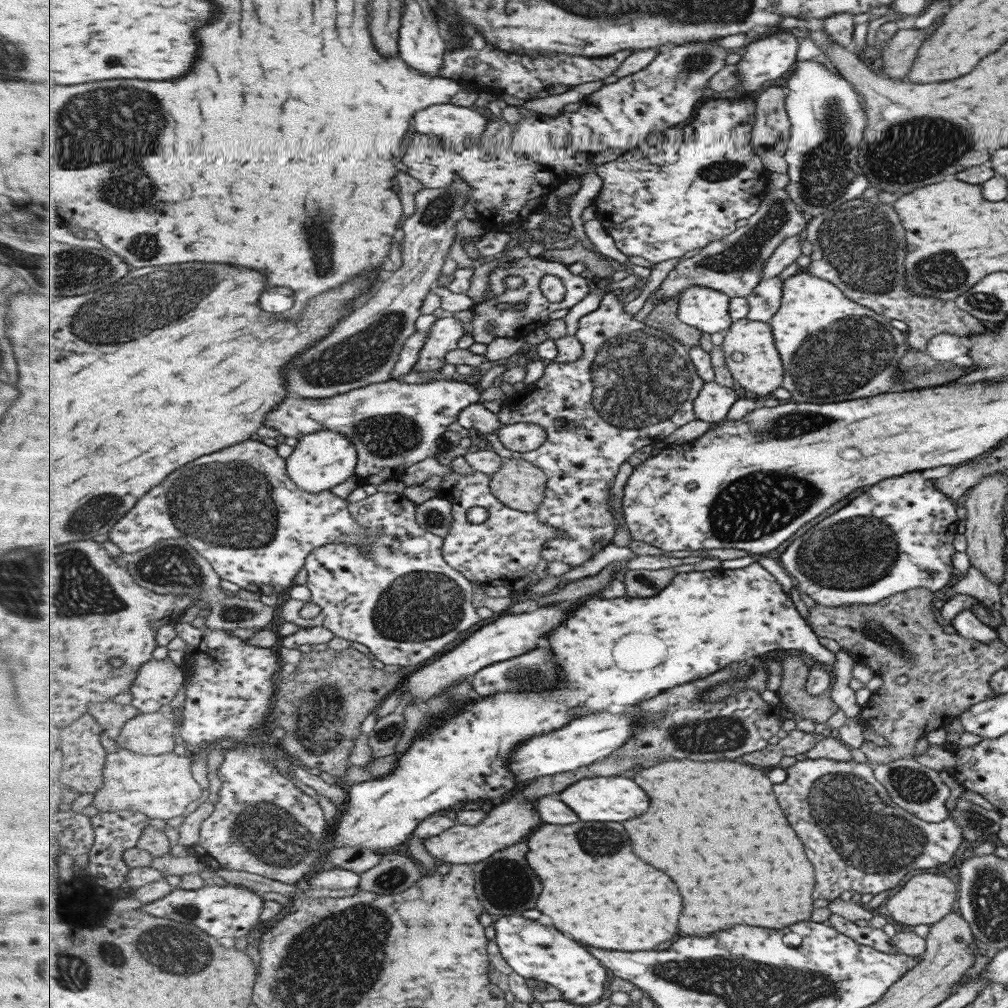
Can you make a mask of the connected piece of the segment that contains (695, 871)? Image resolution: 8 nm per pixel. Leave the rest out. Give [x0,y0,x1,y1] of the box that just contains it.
[625,760,819,936]

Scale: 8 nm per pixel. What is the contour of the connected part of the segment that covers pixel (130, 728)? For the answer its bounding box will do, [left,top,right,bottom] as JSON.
[114,711,175,755]

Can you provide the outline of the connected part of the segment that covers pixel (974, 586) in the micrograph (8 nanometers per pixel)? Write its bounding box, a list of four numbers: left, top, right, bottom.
[936,565,1002,612]

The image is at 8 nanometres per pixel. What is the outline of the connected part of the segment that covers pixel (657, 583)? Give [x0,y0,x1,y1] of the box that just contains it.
[624,569,677,598]

